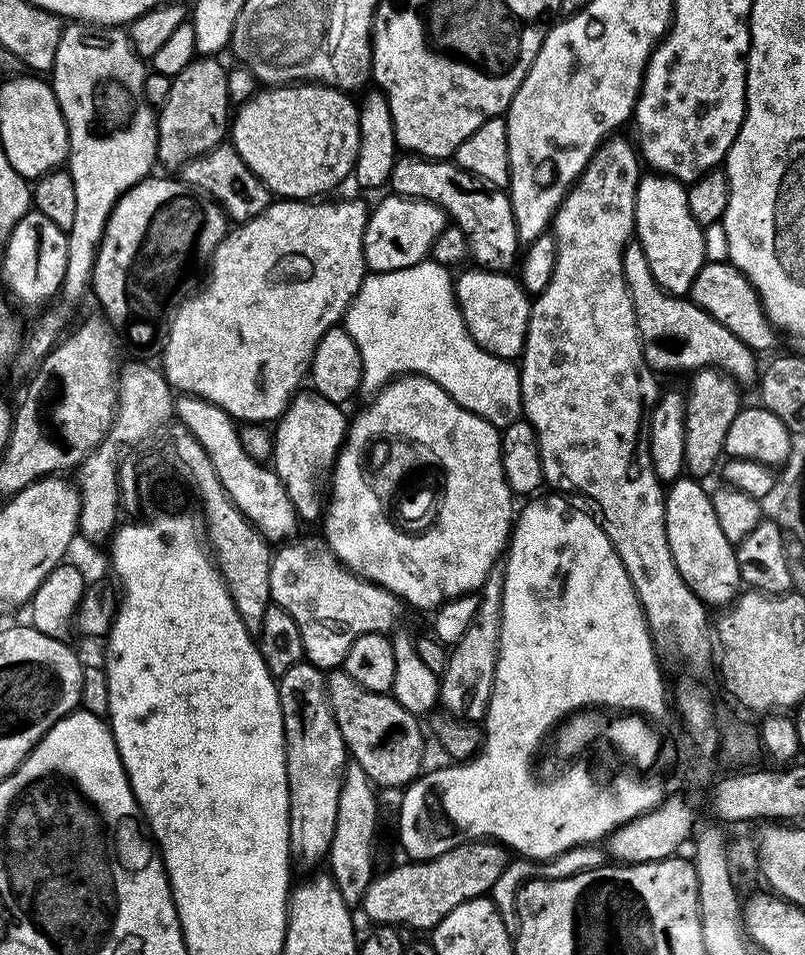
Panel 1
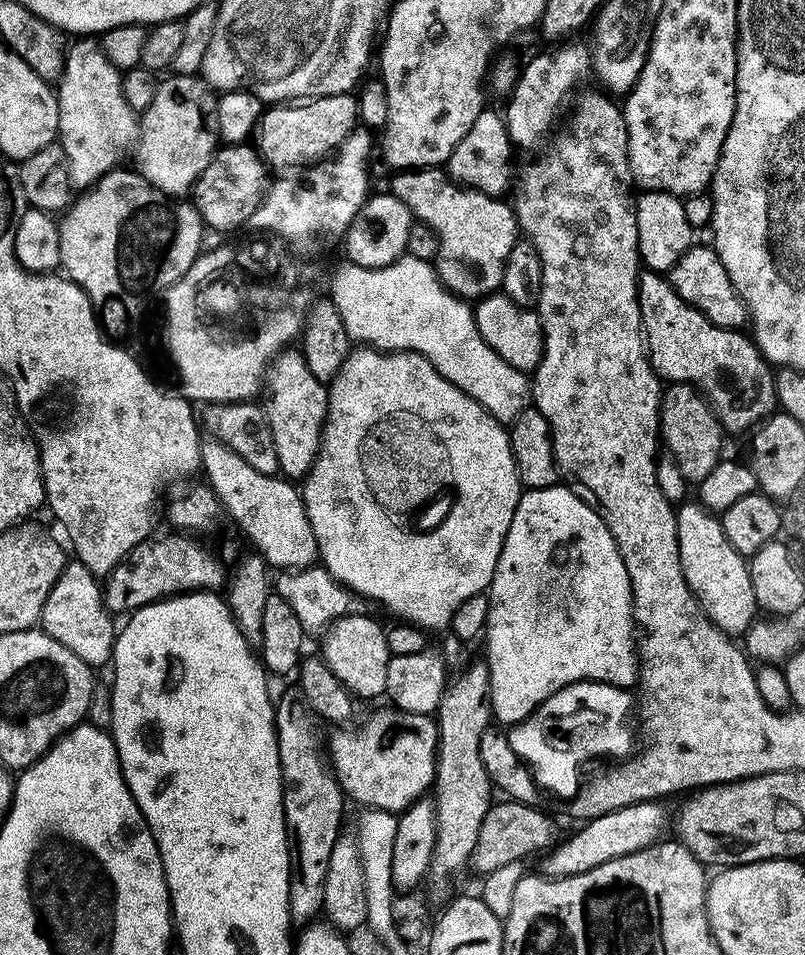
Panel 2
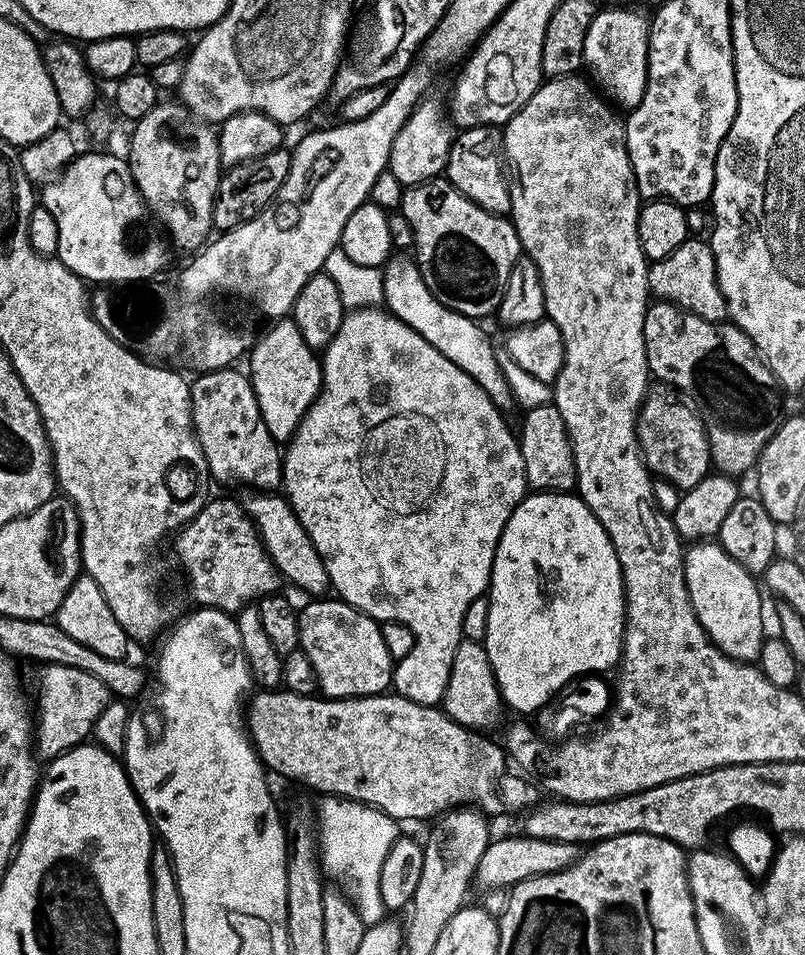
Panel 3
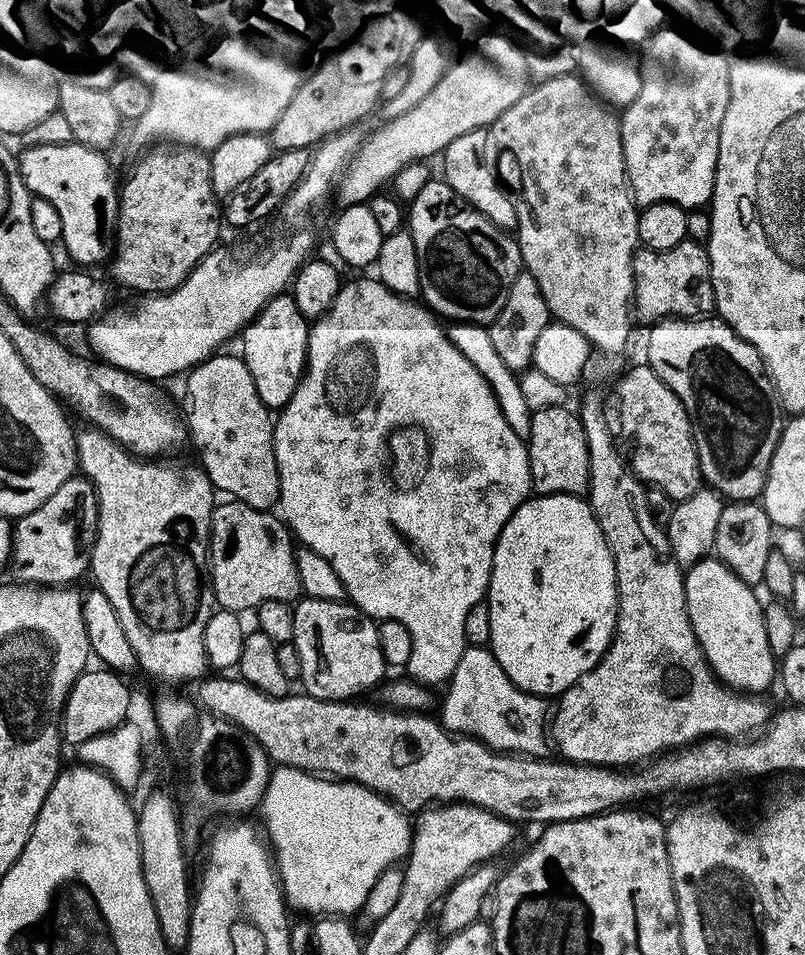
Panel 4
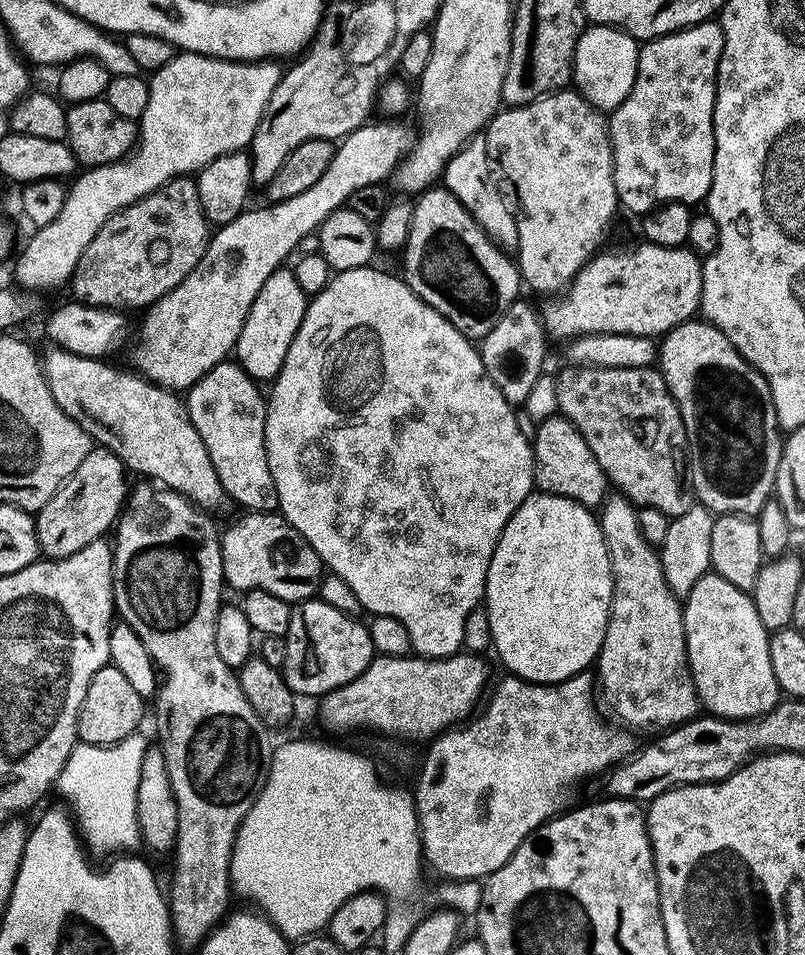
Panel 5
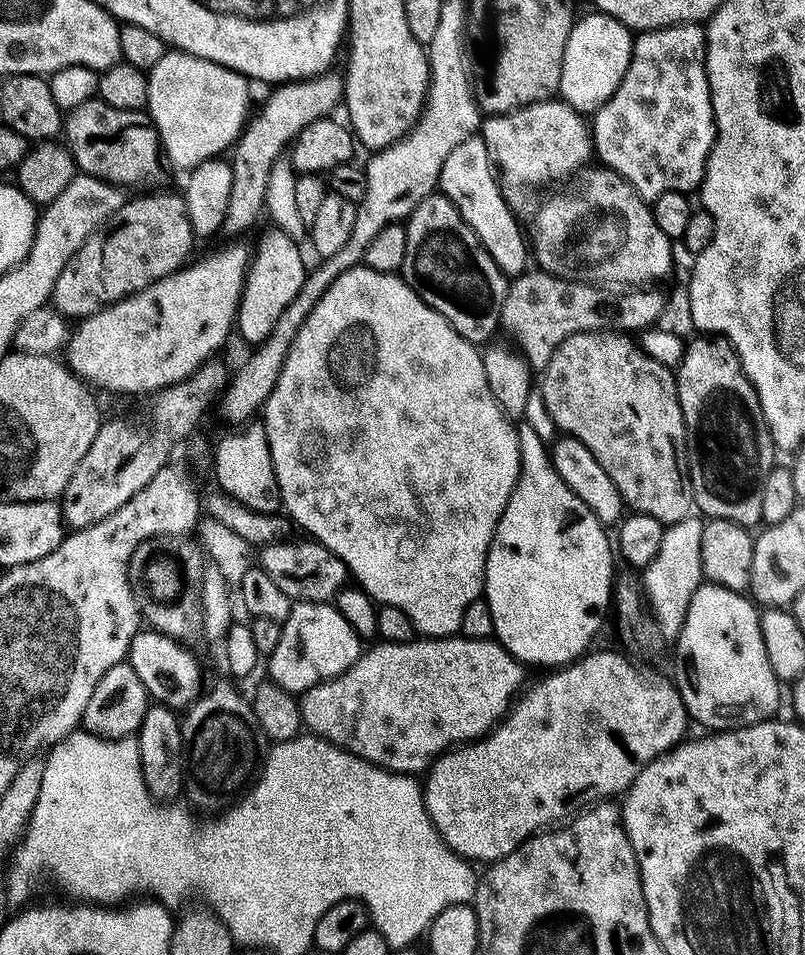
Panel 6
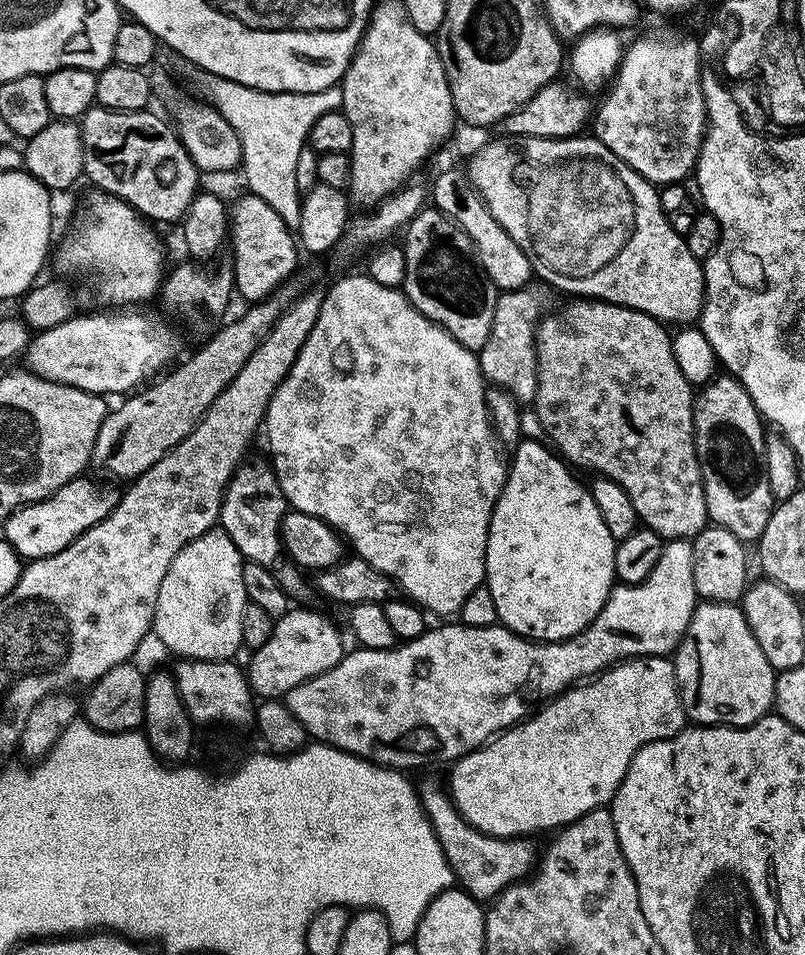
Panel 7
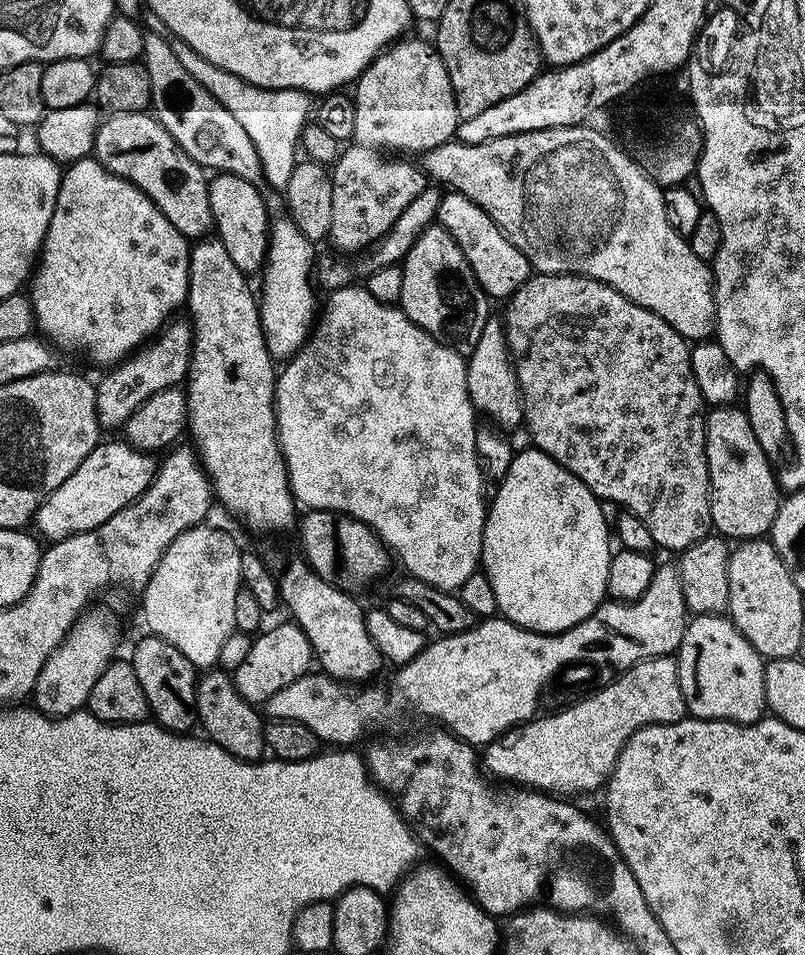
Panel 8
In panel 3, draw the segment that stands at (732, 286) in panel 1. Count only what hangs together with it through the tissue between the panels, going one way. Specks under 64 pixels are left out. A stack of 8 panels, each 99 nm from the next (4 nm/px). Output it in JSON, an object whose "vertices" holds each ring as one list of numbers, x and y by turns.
{"vertices":[[689,238,666,258,651,261,648,270,648,290,657,301,676,304,685,312,693,312,698,318,715,324,728,320,726,298,718,286,716,255,712,253,711,243,704,238]]}

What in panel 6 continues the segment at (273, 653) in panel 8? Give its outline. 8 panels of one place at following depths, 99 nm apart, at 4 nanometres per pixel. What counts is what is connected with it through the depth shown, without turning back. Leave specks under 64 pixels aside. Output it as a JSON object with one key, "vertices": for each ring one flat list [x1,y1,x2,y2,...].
{"vertices":[[305,600,293,603,286,622,280,625,280,637,274,654,266,658,267,679,282,686,282,690,299,694,313,688,322,680,332,680,350,670,358,662,362,651,362,638,342,618,335,603,311,604]]}

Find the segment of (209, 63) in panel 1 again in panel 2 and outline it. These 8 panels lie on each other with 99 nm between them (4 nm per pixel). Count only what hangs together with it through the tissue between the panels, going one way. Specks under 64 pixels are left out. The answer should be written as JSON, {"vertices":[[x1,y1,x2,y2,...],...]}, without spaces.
{"vertices":[[168,74,160,80,154,102,139,117,140,139,134,149,135,167,140,175,173,198,184,198,195,189,200,175,210,166,221,143,218,114,216,113,217,93,208,85,203,75,178,76]]}

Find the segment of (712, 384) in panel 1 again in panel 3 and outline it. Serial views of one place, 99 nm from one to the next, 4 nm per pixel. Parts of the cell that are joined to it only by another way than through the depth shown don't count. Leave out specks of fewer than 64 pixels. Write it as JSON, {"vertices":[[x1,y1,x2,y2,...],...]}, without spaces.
{"vertices":[[660,386,649,391,636,417,636,438,648,471,659,479,668,480,679,490,698,486,713,467,708,435,695,407,675,391]]}

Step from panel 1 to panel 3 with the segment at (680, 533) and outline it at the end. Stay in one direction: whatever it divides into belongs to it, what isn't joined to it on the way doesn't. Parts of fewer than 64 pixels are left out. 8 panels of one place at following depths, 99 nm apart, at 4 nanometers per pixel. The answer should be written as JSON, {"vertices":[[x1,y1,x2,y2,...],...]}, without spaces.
{"vertices":[[696,542,684,553,684,581,694,606,694,614,712,640,731,660,759,661,766,639,764,633,764,604,760,601,757,577,746,571,718,542]]}

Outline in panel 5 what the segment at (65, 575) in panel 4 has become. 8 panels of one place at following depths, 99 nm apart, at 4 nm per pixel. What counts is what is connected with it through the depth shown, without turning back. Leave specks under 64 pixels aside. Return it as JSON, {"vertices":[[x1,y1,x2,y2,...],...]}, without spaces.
{"vertices":[[93,447,86,458,82,458,82,466,78,466,78,470,74,470,72,477,56,491,54,498,50,498,50,502,46,502,46,506,42,506,39,512,35,513,36,537,40,543,41,553,45,557,61,560,82,550,82,546,90,546,90,542,111,533,130,496,130,484,124,481,124,475,126,475,126,469,118,456,108,448]]}

